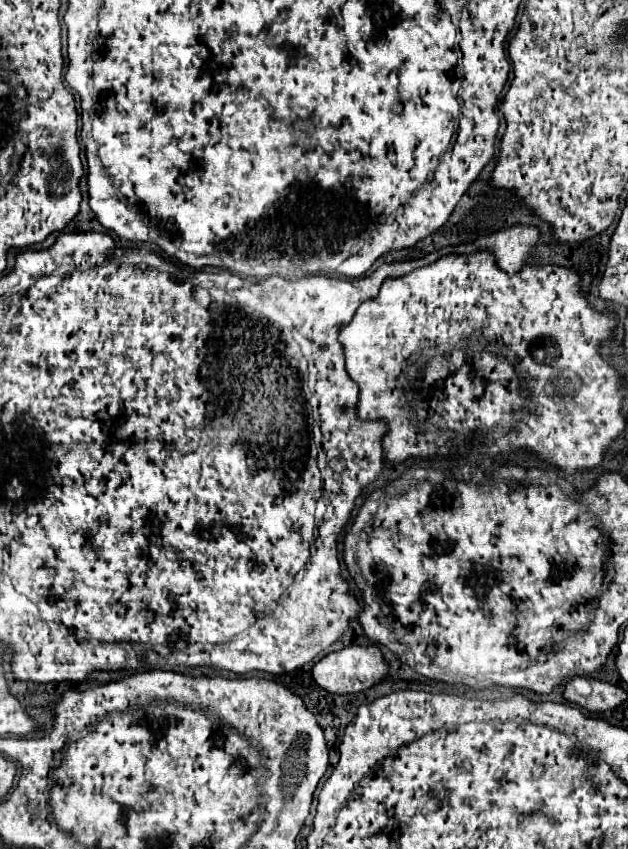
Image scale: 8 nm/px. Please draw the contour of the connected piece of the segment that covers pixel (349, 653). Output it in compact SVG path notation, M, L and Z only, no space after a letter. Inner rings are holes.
M347 646L343 650L331 652L327 654L323 660L319 660L313 670L311 670L311 678L315 680L315 684L331 694L353 694L353 692L363 692L367 688L371 688L373 684L377 684L385 672L389 670L387 662L383 660L383 654L379 650L379 646Z

